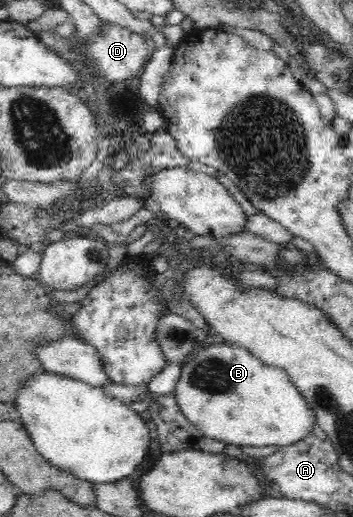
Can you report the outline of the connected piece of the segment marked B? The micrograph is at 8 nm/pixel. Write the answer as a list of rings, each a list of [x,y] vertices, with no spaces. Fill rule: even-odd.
[[[212,344],[182,365],[175,395],[193,425],[207,437],[235,445],[288,448],[313,436],[317,414],[285,370],[261,365],[257,357],[229,344]]]

